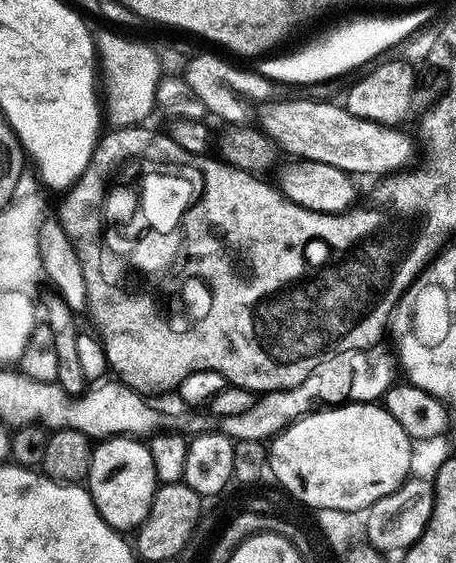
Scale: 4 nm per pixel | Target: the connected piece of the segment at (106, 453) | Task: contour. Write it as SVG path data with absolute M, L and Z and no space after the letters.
M129 435L101 439L92 450L86 487L92 495L96 513L117 532L128 534L139 528L146 514L150 514L158 487L149 445L143 439Z

